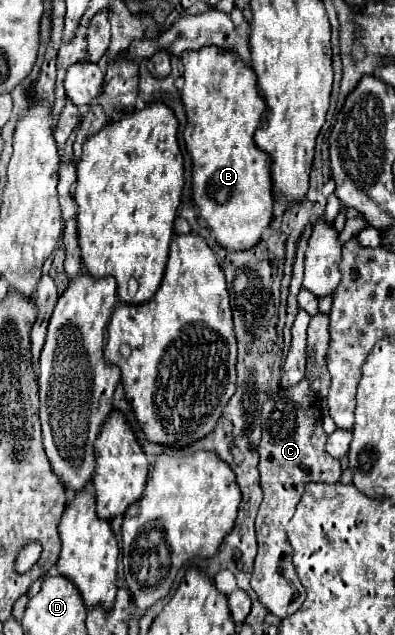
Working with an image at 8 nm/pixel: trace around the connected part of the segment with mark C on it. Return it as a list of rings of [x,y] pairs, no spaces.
[[[303,378],[297,386],[279,390],[273,394],[261,412],[261,428],[263,438],[259,446],[261,462],[261,488],[263,502],[259,506],[259,514],[255,518],[257,532],[257,556],[255,570],[251,576],[251,588],[259,596],[259,602],[275,616],[287,618],[295,614],[303,600],[305,588],[301,586],[297,572],[291,564],[291,546],[285,534],[285,526],[295,514],[295,506],[301,500],[301,494],[309,482],[335,484],[341,478],[339,460],[331,458],[325,450],[325,432],[321,424],[321,402],[317,396],[309,392],[309,382]]]

